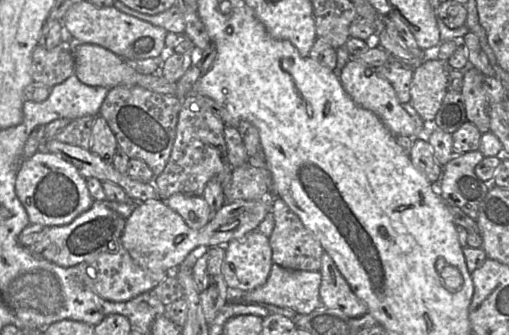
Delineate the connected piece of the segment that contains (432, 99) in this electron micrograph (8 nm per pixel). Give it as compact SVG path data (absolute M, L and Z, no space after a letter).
M433 54L414 68L409 103L425 121L434 121L448 91L450 67Z

